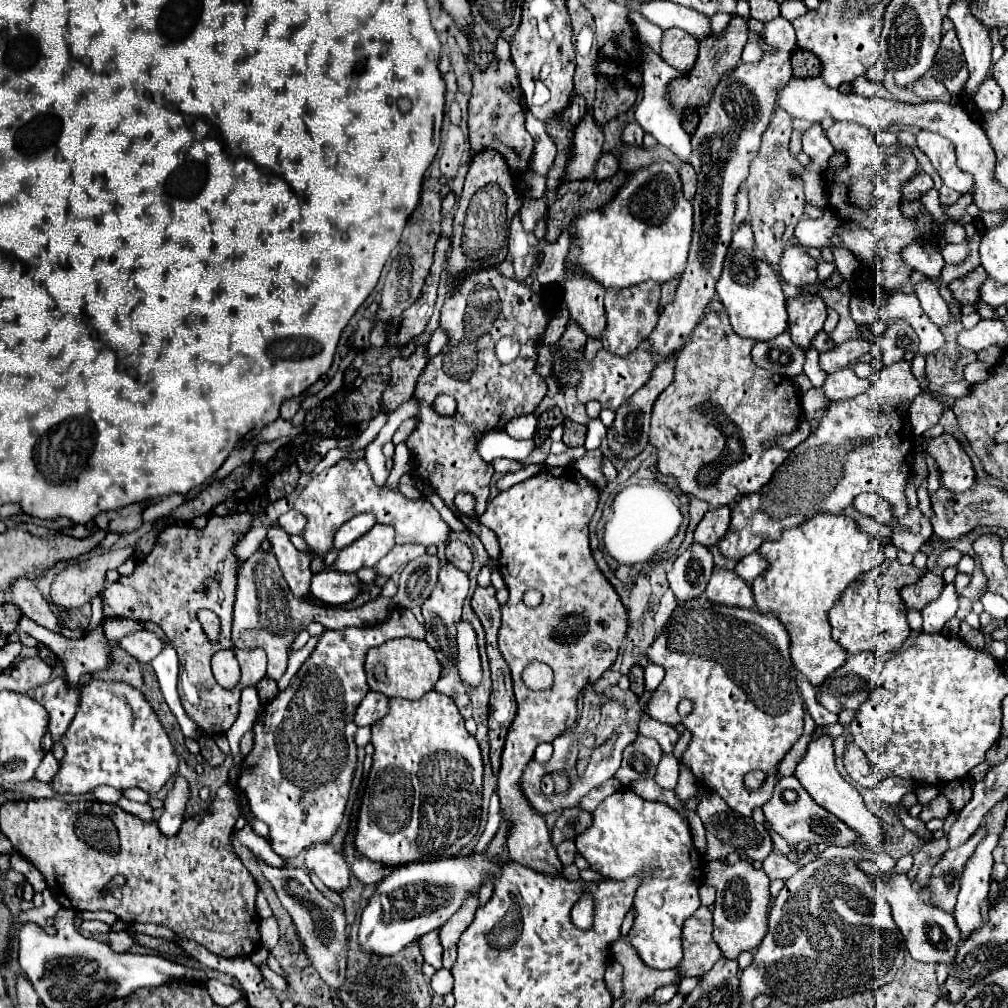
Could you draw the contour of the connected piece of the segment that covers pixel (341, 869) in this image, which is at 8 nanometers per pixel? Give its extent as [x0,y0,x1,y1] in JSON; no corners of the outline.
[306,842,350,890]

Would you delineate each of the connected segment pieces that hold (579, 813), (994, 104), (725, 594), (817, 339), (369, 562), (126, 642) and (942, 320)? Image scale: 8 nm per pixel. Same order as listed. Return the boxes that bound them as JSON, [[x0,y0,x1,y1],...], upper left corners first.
[[552,808,592,846],[974,78,1002,112],[706,568,754,608],[812,330,836,352],[332,524,394,572],[120,630,164,664],[914,280,950,328]]

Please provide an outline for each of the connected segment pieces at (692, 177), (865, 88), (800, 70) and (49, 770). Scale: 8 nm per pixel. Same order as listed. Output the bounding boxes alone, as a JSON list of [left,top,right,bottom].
[[680,162,696,200],[852,76,876,96],[790,48,822,78],[36,752,60,784]]

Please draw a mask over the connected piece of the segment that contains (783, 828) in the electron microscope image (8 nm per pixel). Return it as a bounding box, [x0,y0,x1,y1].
[766,786,858,848]

